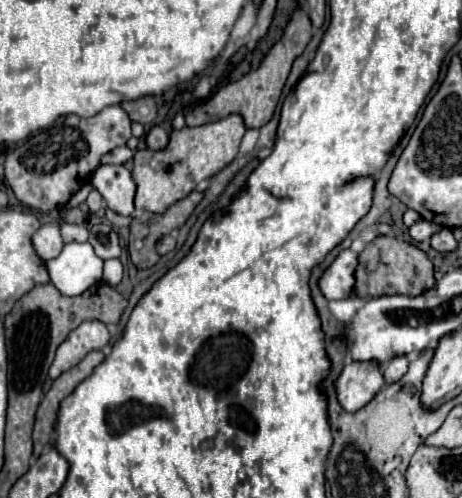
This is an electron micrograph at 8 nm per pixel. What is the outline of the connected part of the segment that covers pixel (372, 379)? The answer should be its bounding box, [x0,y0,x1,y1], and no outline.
[335,360,385,412]

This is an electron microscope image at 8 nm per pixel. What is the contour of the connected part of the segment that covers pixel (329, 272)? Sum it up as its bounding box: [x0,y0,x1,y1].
[319,250,357,300]

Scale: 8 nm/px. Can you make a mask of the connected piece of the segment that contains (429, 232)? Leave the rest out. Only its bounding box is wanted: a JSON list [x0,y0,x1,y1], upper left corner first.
[411,220,443,242]

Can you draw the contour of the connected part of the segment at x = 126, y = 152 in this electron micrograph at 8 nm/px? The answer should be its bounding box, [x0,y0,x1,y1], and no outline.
[101,146,133,164]

